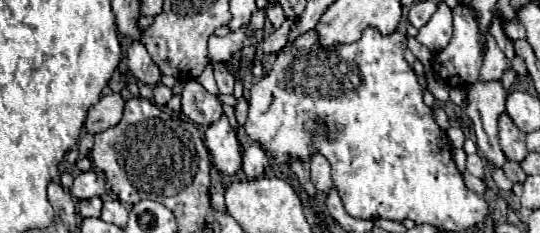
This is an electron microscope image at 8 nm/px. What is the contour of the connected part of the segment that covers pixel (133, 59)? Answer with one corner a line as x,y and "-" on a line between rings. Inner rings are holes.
142,42
130,44
130,48
128,48
128,68
138,80
146,82
148,86
154,86
154,84
160,82
160,70
150,60
150,54
146,52

